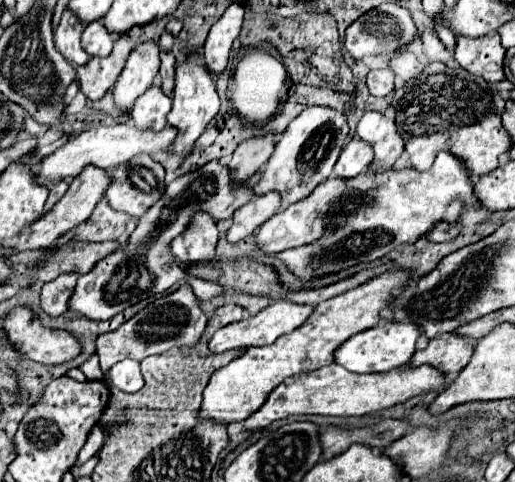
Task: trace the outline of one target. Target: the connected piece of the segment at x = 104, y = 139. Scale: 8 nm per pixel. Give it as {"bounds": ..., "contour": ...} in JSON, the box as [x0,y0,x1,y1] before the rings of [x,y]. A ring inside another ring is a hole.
{"bounds":[34,123,174,185],"contour":[[[132,123],[88,129],[88,131],[82,131],[80,135],[76,135],[74,139],[70,139],[68,143],[64,143],[62,147],[58,147],[54,153],[46,155],[40,161],[40,167],[36,167],[34,177],[36,177],[38,185],[48,185],[52,181],[80,175],[86,165],[94,165],[100,169],[114,169],[114,165],[120,165],[122,161],[130,161],[130,157],[134,157],[138,153],[158,155],[158,153],[162,153],[162,149],[166,149],[166,145],[170,145],[170,141],[174,141],[174,129],[170,129],[170,127],[164,127],[160,133],[146,133],[146,131],[134,129]]]}

